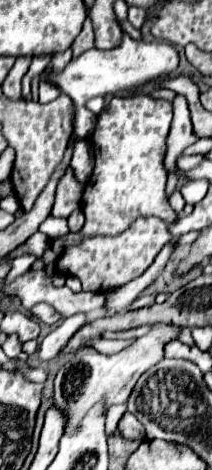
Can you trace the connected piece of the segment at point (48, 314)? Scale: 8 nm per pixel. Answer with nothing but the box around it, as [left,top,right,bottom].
[32,303,56,323]

